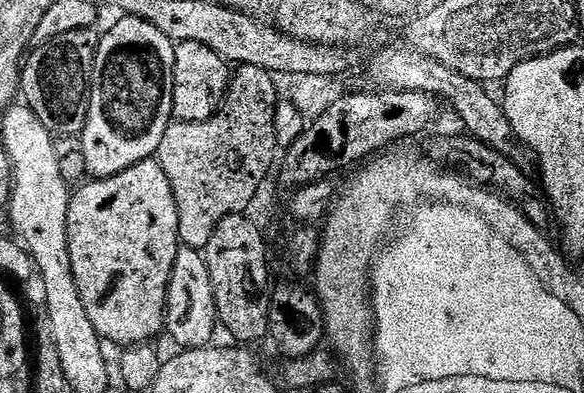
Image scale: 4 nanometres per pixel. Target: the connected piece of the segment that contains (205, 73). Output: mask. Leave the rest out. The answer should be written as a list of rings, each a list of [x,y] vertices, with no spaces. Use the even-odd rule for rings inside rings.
[[[183,40],[171,48],[171,87],[167,92],[167,108],[172,119],[183,124],[194,124],[211,118],[217,111],[231,79],[231,68],[219,54],[199,46],[199,42]]]

